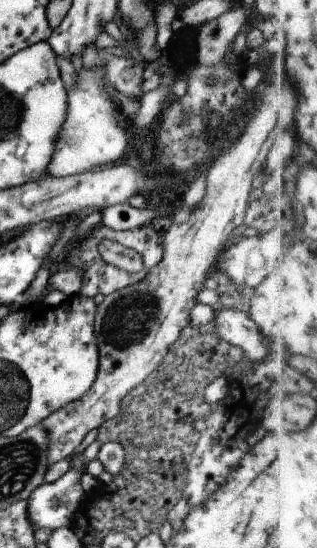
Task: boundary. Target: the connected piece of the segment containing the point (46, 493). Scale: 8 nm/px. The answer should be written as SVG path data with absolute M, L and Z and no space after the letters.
M82 452L73 454L74 466L53 483L42 483L28 500L28 520L38 528L59 529L69 527L84 498L81 478L87 465L82 462Z

